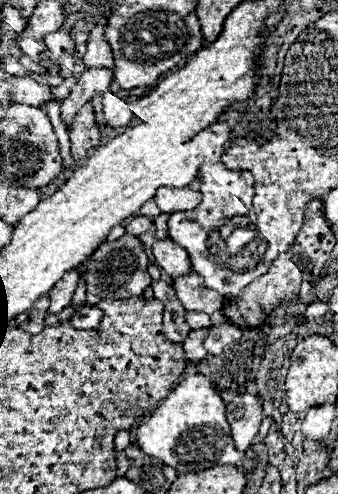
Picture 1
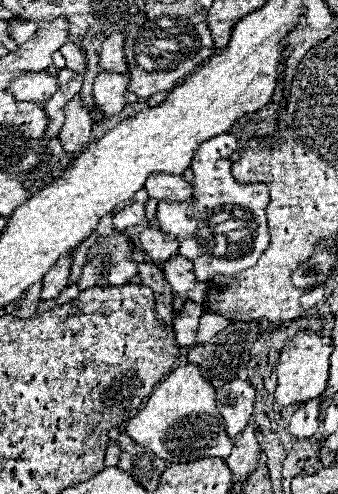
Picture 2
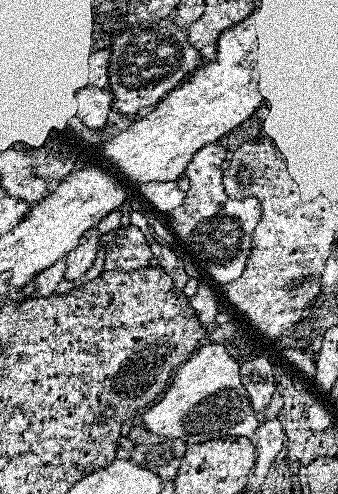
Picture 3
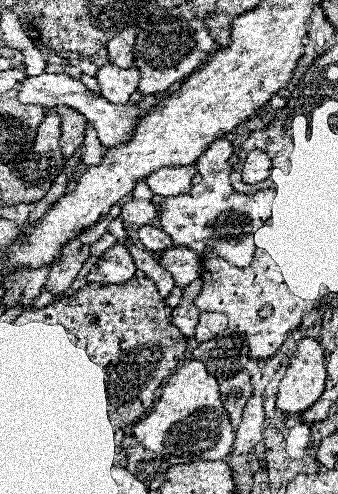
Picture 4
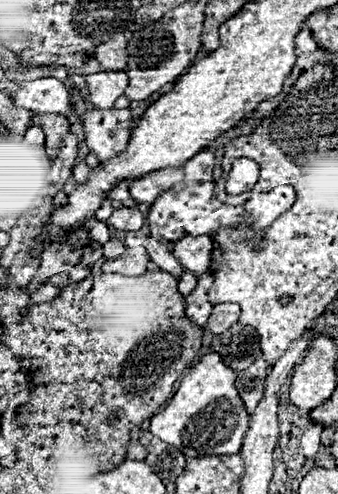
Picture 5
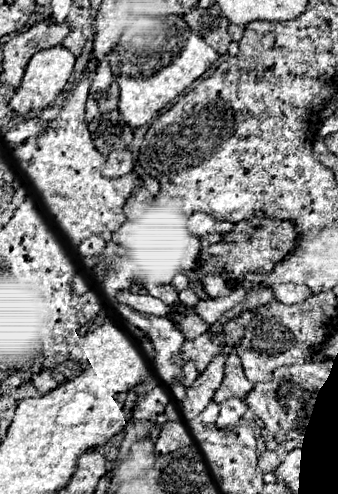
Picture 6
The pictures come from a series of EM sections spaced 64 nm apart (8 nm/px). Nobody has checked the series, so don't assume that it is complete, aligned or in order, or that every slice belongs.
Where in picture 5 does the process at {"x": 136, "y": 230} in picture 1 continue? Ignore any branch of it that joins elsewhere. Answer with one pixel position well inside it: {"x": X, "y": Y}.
{"x": 124, "y": 219}

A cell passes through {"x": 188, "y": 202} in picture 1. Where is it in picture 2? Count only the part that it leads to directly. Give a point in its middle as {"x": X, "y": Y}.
{"x": 160, "y": 187}

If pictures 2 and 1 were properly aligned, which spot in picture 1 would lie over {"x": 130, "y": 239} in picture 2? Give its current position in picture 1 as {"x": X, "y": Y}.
{"x": 141, "y": 248}

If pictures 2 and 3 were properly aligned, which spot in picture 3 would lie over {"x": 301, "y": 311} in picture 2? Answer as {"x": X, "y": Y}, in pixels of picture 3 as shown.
{"x": 289, "y": 322}

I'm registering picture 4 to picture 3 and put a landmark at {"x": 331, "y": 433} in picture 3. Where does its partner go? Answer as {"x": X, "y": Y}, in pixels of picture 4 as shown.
{"x": 310, "y": 452}

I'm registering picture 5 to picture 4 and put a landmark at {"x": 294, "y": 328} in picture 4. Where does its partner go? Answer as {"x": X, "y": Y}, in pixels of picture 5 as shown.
{"x": 309, "y": 321}

